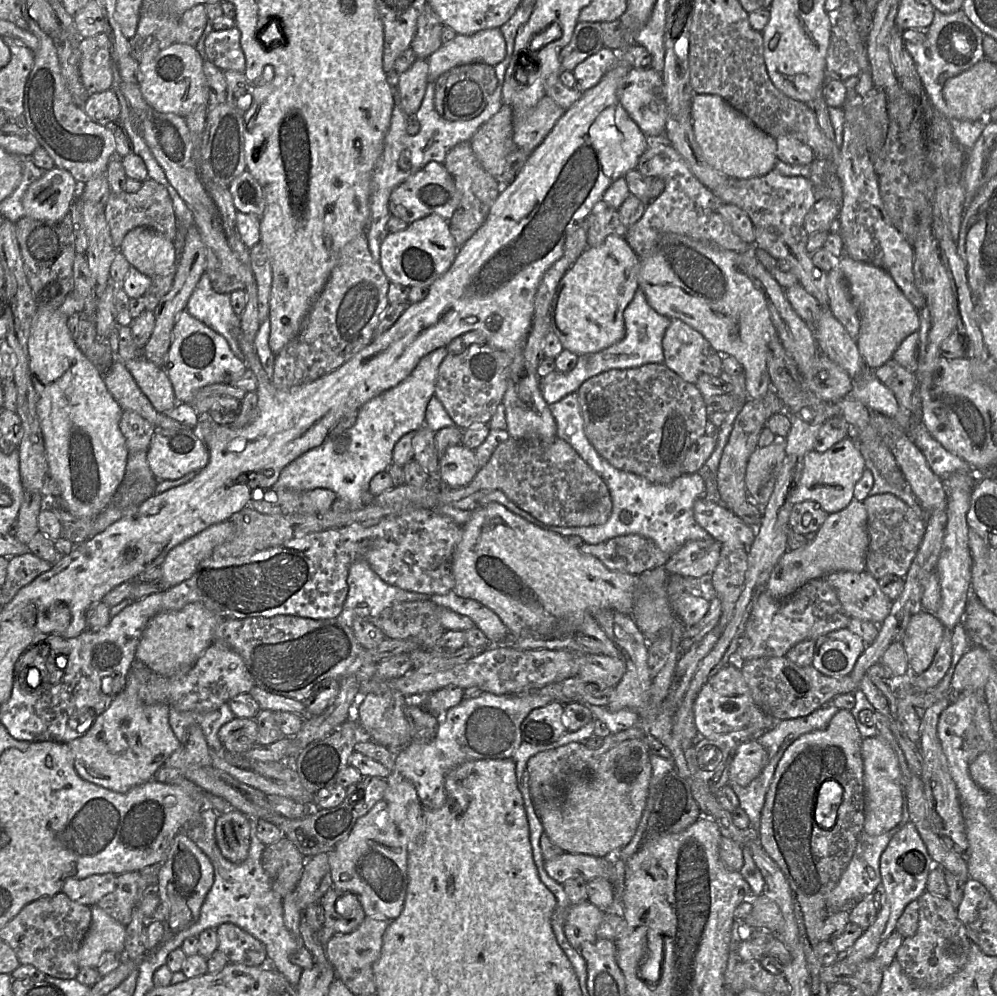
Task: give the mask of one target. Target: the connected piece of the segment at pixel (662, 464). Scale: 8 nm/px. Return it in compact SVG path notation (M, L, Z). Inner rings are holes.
M664 364L602 372L586 380L576 394L585 435L599 455L615 468L640 475L652 484L667 485L685 474L683 463L688 450L706 433L708 410L697 385L686 382Z

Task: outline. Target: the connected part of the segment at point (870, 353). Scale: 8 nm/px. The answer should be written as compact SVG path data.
M848 256L837 259L849 285L853 303L860 316L860 331L855 339L866 368L874 370L892 359L901 342L920 326L920 311L906 298L891 275L872 264Z

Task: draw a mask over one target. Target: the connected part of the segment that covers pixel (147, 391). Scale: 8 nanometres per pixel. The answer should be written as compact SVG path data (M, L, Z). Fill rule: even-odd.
M143 355L124 362L138 387L160 413L172 409L177 404L173 386L164 369L155 365Z

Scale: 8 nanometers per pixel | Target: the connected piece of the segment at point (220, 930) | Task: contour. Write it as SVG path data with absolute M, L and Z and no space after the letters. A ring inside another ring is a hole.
M223 923L216 928L218 951L221 951L229 962L246 966L268 966L267 952L264 944L251 934L232 923Z

